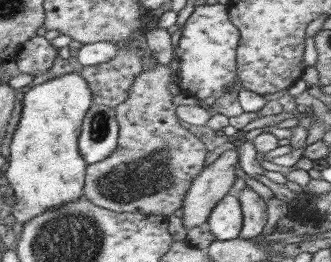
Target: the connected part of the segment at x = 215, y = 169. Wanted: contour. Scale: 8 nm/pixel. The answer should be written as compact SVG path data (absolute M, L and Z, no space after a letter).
M224 149L214 163L197 175L182 203L182 219L187 231L206 223L215 205L231 193L237 181L238 167L240 162L237 149Z

